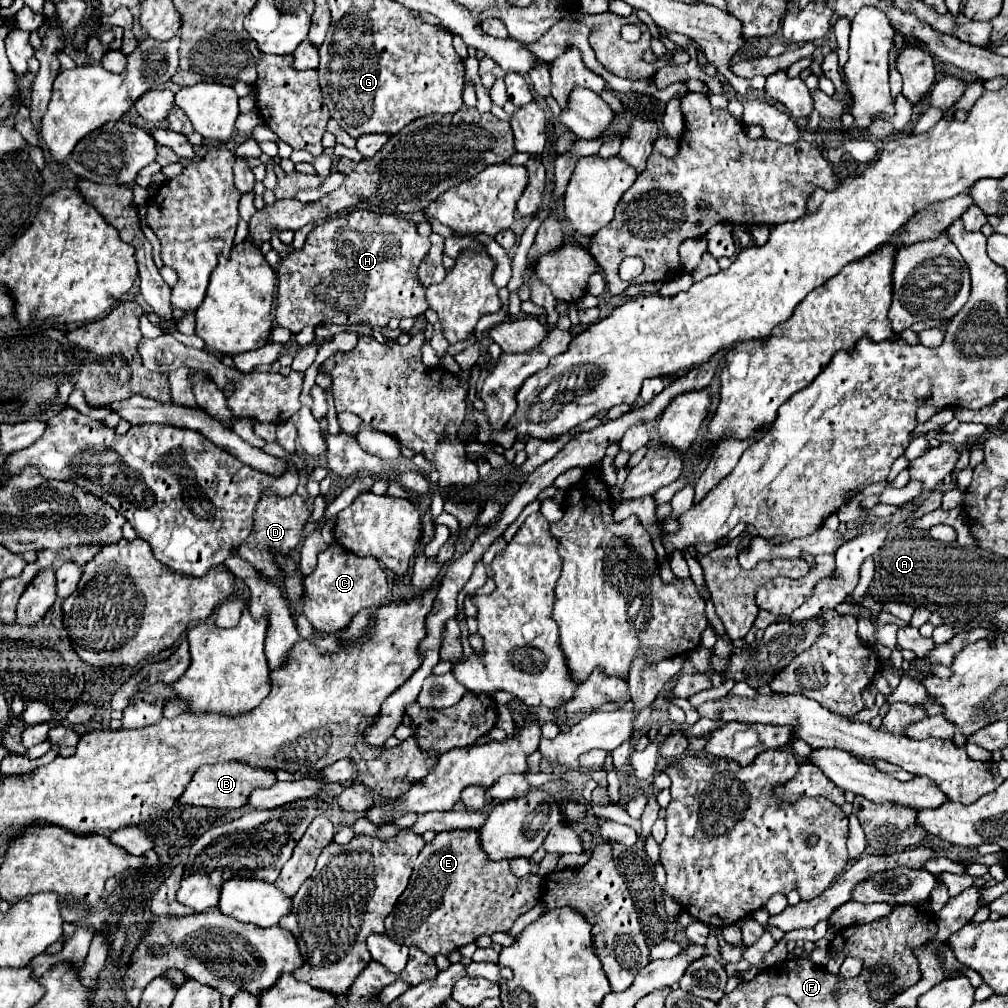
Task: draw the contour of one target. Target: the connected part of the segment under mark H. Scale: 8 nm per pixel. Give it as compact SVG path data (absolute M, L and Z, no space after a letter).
M352 210L352 212L344 212L336 218L330 218L330 220L324 220L320 222L308 236L306 240L306 246L302 250L294 250L288 258L282 260L280 268L278 268L278 306L276 306L276 320L282 328L288 328L290 332L300 332L304 326L312 324L322 324L322 322L328 322L328 324L354 324L354 322L360 322L360 320L370 320L378 326L386 326L390 322L390 318L416 318L416 316L422 316L426 310L428 310L428 302L426 302L426 288L420 284L418 280L418 266L422 262L422 258L428 254L430 250L430 240L428 238L422 238L418 232L416 232L416 222L410 220L410 218L404 218L404 216L390 216L390 214L374 214L374 212L368 212L368 210Z

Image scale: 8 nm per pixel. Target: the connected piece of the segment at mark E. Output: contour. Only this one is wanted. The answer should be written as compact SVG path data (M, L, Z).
M478 830L440 832L418 854L414 872L410 876L410 884L396 902L396 908L386 918L386 936L396 944L416 946L432 958L436 954L448 956L452 950L476 942L480 934L492 936L494 932L508 932L520 914L528 912L540 902L540 896L542 896L542 878L536 874L516 878L510 872L508 860L500 862L488 860L484 856L484 850L480 848Z

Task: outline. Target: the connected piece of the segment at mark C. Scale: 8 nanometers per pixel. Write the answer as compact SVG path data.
M330 544L320 556L316 570L304 578L306 588L306 604L304 614L314 624L314 628L320 628L320 632L338 632L344 630L352 618L362 608L378 608L384 604L388 594L388 582L382 566L376 558L360 558L344 548L340 544Z

